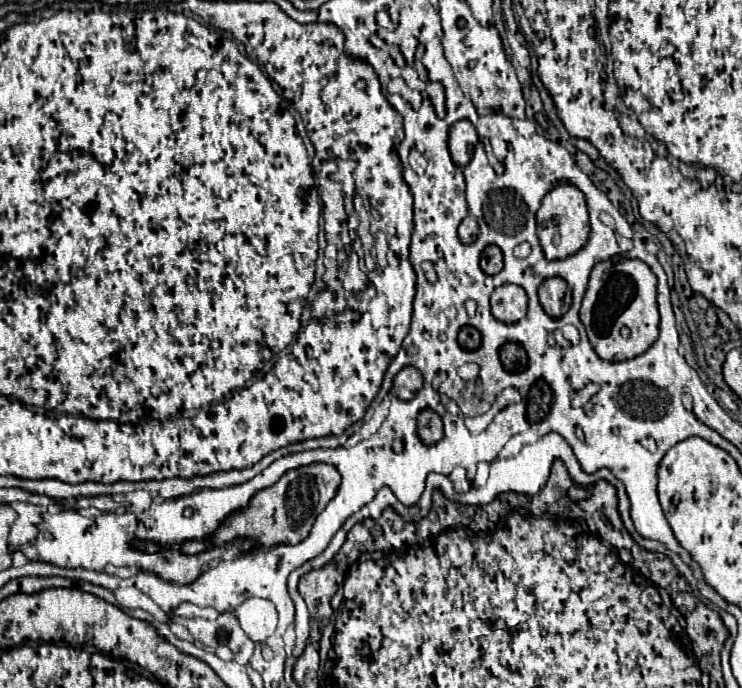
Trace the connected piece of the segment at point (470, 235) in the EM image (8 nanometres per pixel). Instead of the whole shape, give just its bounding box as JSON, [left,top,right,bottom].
[458,215,478,243]

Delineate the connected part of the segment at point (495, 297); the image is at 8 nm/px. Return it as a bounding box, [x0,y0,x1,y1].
[490,285,528,323]

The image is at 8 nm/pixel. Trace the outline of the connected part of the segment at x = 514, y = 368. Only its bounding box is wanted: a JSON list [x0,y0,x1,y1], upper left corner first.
[498,341,530,377]

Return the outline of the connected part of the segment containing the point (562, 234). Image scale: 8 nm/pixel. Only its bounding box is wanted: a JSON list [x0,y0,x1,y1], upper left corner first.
[536,183,590,261]

